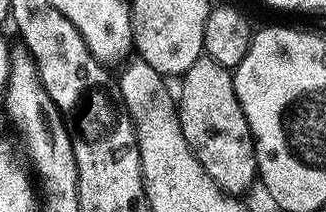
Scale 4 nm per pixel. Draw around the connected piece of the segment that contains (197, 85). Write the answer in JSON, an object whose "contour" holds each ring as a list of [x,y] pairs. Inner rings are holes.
{"contour":[[[204,55],[181,74],[181,81],[183,86],[179,93],[177,89],[177,112],[183,138],[189,143],[201,167],[205,167],[224,193],[243,195],[257,181],[255,141],[237,99],[232,70]]]}

